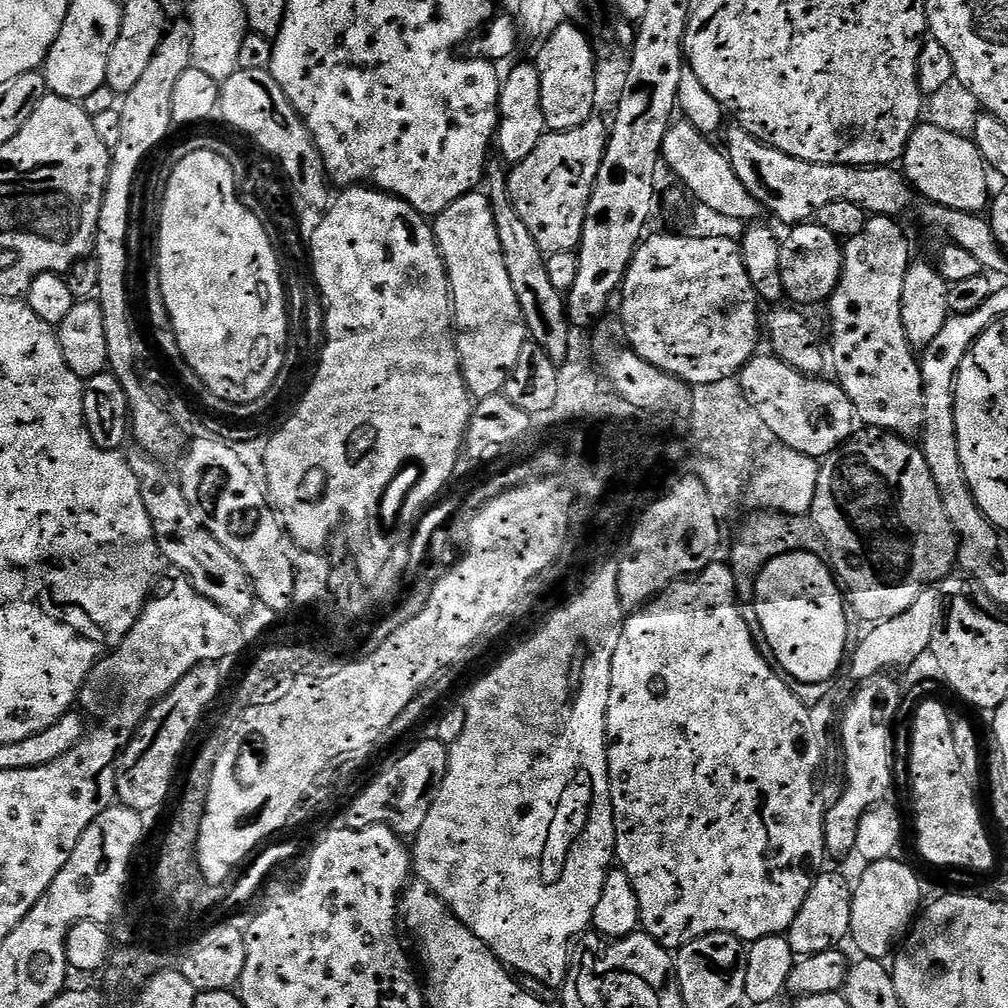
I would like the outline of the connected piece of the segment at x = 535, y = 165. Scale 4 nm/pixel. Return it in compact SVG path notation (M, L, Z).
M599 118L582 122L582 126L574 126L574 130L545 131L530 158L511 165L507 178L514 210L518 210L534 242L538 242L545 254L579 249L586 206L598 178L598 166L602 166L606 154L609 131L609 125Z

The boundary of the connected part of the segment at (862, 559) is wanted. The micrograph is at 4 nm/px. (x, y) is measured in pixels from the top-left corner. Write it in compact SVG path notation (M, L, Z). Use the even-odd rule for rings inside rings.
M865 427L860 431L853 434L849 440L845 440L835 452L831 452L830 455L823 457L810 519L822 534L826 548L836 552L833 554L832 560L830 559L830 564L834 569L834 575L842 589L843 595L846 597L847 607L853 613L856 611L864 620L879 622L902 615L904 611L910 609L910 606L914 604L914 600L918 598L924 588L939 585L940 581L952 575L958 564L958 541L954 526L946 514L946 506L942 506L942 494L938 494L938 486L934 486L934 474L930 474L928 458L923 451L917 445L915 448L912 445L915 443L909 442L905 437L895 436L892 432L884 432L881 428Z

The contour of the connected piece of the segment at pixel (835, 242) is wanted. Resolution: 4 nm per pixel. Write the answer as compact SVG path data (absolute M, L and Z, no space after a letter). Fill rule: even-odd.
M815 222L797 224L789 227L787 232L788 237L785 235L780 242L784 295L796 306L823 305L832 296L840 281L844 265L842 241L840 237L830 234L830 230Z

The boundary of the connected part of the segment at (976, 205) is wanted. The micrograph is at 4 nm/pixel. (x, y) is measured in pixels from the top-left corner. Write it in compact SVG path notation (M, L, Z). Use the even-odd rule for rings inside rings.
M927 122L917 124L916 129L910 134L910 142L906 142L906 150L902 157L902 171L904 179L925 200L933 200L936 204L967 212L983 213L989 207L990 172L982 154L967 136L940 130L938 126Z

